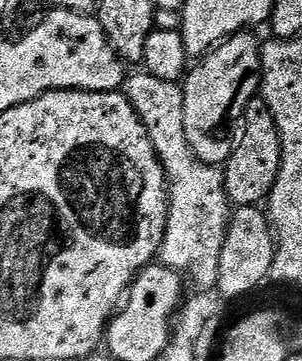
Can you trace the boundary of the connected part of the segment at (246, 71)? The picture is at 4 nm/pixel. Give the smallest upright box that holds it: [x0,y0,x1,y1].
[182,31,263,166]

